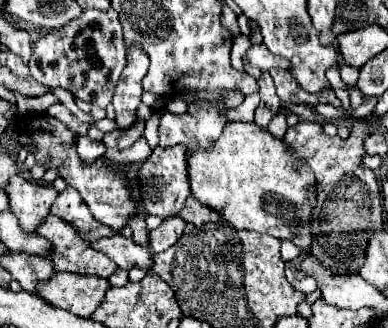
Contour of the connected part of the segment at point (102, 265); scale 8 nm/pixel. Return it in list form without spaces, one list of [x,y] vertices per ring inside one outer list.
[[[49,214],[49,218],[45,218],[43,226],[39,226],[37,232],[39,236],[51,240],[51,260],[55,262],[57,272],[73,272],[101,278],[109,278],[113,272],[117,272],[115,262],[97,252],[81,236],[81,232],[69,222],[63,222],[63,218]]]

